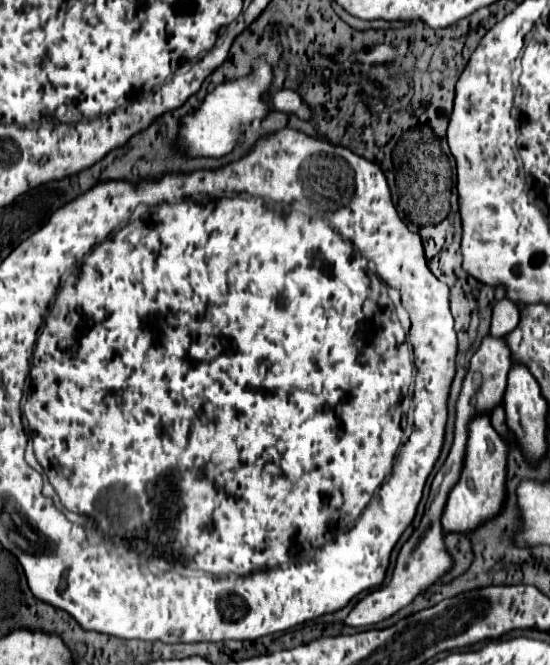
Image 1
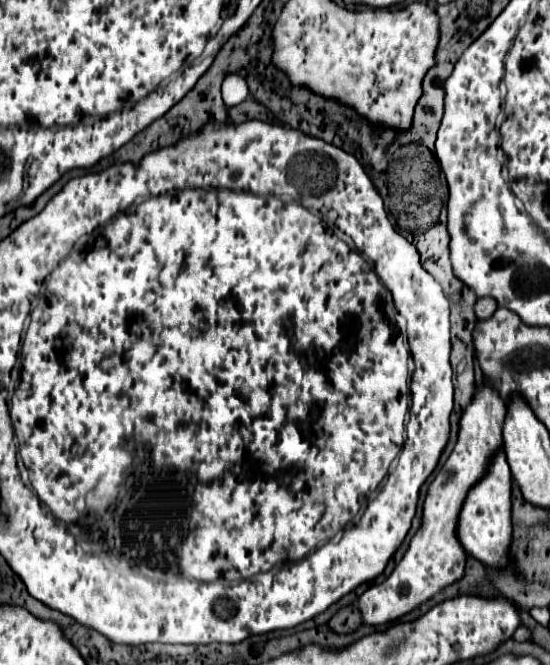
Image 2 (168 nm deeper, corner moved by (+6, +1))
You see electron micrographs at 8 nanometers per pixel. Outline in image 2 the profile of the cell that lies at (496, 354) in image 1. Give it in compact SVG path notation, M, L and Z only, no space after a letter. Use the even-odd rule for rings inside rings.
M484 383L480 391L474 391L474 399L460 419L458 443L428 489L424 501L424 519L420 529L412 537L408 551L384 583L370 587L360 597L360 611L364 623L382 625L388 621L396 621L398 617L410 613L412 609L432 599L444 587L464 577L466 551L456 537L458 513L472 485L476 485L488 473L488 461L492 461L492 457L502 449L504 417L506 405L500 401L498 393L490 389L488 383Z

